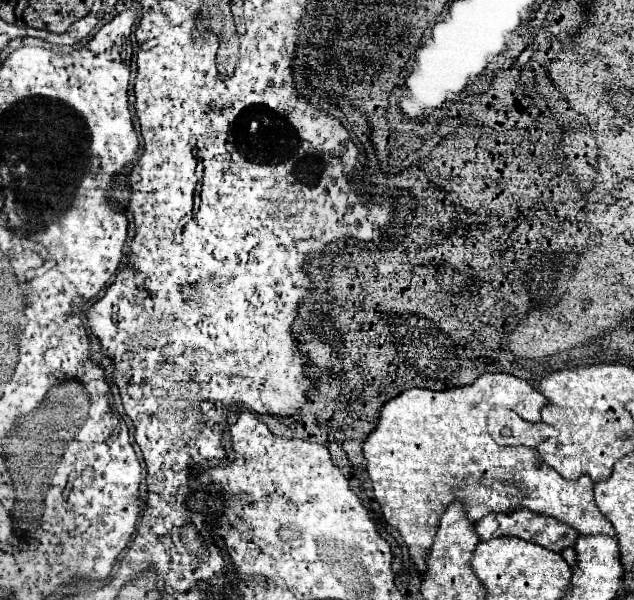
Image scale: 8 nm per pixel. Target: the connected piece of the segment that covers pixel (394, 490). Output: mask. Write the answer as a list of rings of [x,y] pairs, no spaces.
[[[492,373],[480,375],[468,387],[450,391],[408,389],[380,407],[378,425],[364,441],[366,469],[384,521],[398,529],[420,573],[426,569],[424,557],[430,553],[440,517],[454,501],[464,503],[472,523],[492,511],[508,513],[526,507],[572,525],[580,535],[616,537],[594,501],[594,483],[588,475],[568,481],[546,465],[534,449],[498,447],[486,431],[486,415],[492,409],[504,407],[530,423],[538,423],[544,405],[544,395],[532,383],[508,373]]]

